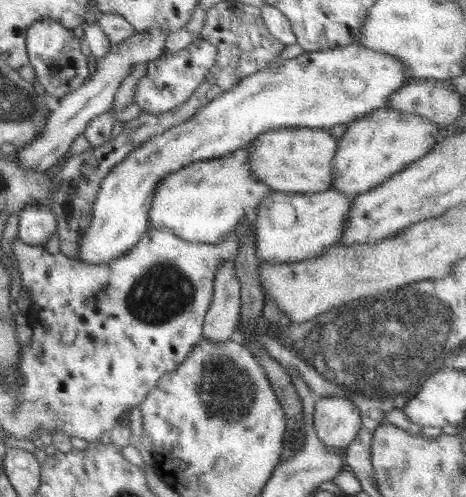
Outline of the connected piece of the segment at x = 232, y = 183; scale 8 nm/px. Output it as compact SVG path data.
M250 147L192 163L167 174L158 184L148 213L150 228L171 230L190 242L218 244L246 216L253 217L261 200L273 193L250 172Z

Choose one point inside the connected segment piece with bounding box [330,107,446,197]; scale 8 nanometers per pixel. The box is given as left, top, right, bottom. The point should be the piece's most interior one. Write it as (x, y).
(375, 148)

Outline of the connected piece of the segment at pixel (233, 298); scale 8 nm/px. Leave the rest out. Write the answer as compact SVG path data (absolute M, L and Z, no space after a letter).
M232 259L224 261L217 270L202 339L221 343L235 338L237 322L241 318L241 284Z

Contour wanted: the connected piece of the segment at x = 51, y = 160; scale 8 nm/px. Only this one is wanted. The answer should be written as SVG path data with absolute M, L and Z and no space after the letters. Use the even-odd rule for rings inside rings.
M151 29L135 33L126 40L109 49L109 53L97 61L96 71L87 77L83 85L66 94L58 101L58 108L48 115L41 133L29 145L18 150L17 158L20 167L28 170L45 172L68 154L70 145L86 130L92 118L109 112L122 79L133 64L158 60L164 54L164 42L170 34L168 29Z

